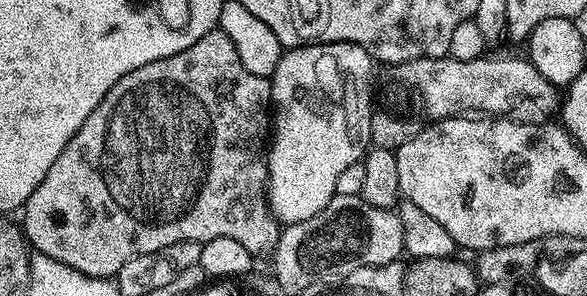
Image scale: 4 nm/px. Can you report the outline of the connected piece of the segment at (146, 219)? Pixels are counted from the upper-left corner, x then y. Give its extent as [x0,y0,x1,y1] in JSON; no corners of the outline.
[21,30,281,278]

